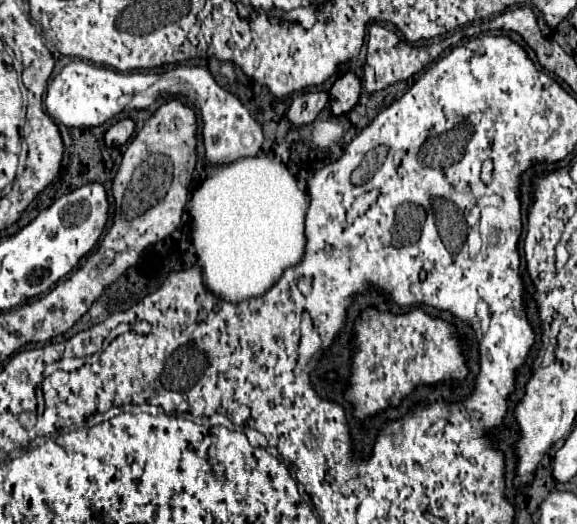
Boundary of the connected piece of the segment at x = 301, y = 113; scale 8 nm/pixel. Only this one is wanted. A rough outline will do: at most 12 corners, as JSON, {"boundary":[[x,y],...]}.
{"boundary":[[326,92],[294,96],[286,118],[294,126],[316,120]]}

